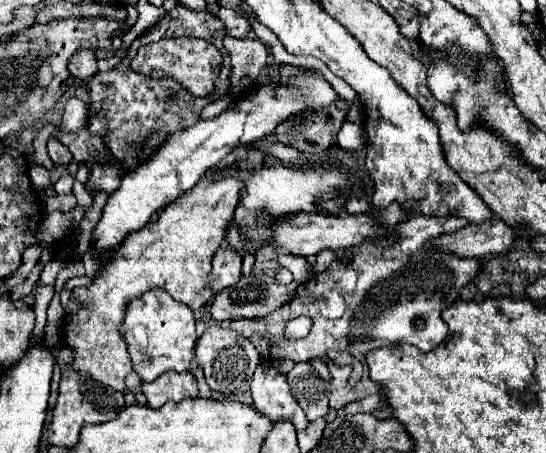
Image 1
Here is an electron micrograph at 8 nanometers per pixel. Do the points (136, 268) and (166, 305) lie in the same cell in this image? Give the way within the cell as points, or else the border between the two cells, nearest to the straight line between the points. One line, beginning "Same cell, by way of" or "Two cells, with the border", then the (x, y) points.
Two cells, with the border (128, 302), (131, 299), (142, 297), (148, 290), (163, 288), (170, 296), (173, 296), (178, 302), (186, 304), (193, 311)

